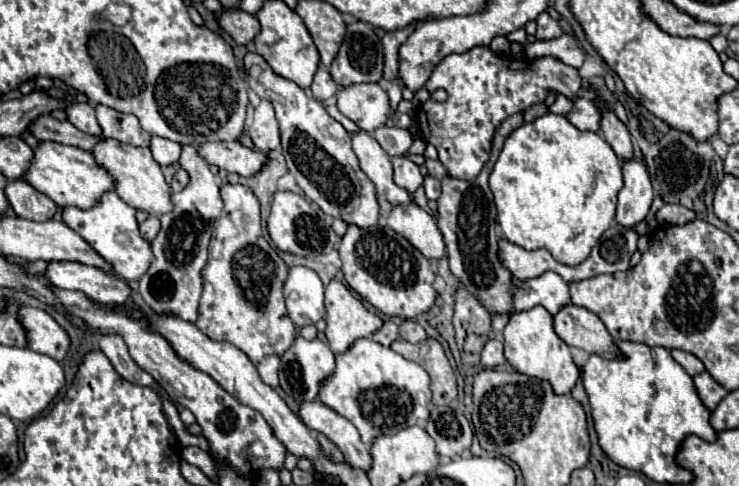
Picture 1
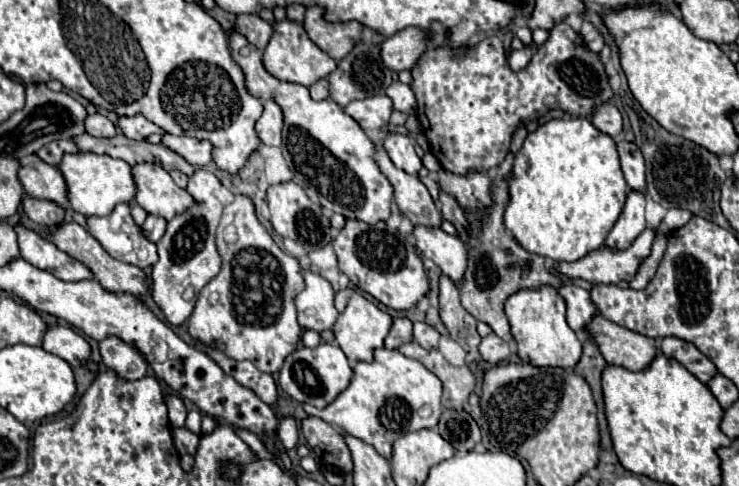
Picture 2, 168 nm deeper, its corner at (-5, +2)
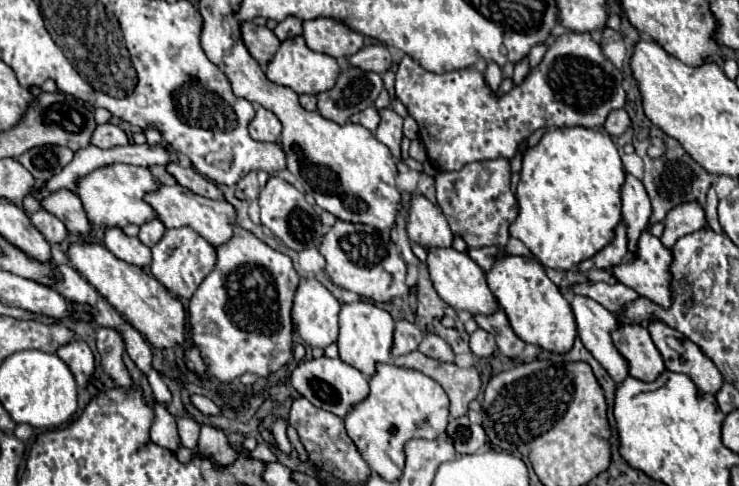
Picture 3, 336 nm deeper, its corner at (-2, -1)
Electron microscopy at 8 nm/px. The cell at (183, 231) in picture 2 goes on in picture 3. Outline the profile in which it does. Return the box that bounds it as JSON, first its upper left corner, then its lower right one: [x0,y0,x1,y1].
[150,227,216,299]

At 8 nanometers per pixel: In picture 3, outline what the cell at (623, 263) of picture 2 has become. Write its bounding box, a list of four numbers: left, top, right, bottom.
[612,231,672,309]

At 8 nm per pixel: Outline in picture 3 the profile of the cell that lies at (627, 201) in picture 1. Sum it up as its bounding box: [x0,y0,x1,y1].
[578,223,628,273]

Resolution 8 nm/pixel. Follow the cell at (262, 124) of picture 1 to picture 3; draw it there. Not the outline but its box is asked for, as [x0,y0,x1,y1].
[250,107,282,141]

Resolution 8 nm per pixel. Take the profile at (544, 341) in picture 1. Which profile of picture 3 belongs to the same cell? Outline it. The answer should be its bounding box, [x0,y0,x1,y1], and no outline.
[468,247,576,353]

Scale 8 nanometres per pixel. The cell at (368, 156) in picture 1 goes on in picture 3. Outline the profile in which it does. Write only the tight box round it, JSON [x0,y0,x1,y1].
[408,193,454,249]

